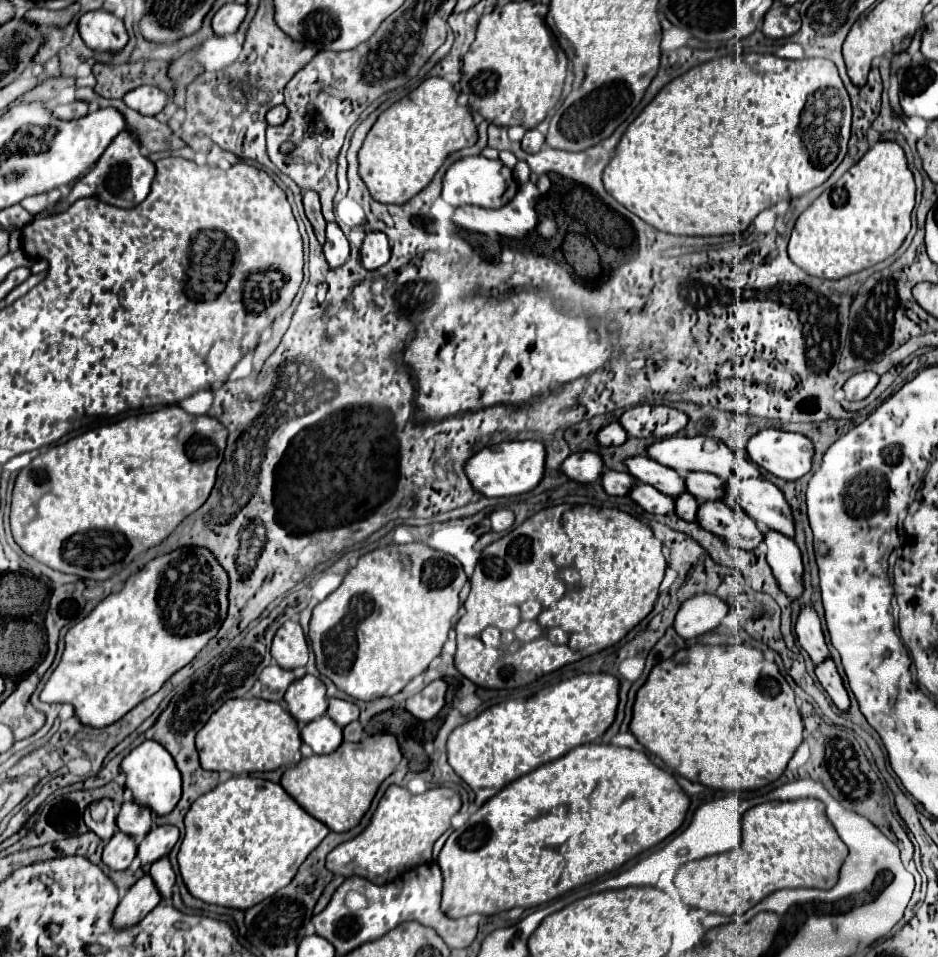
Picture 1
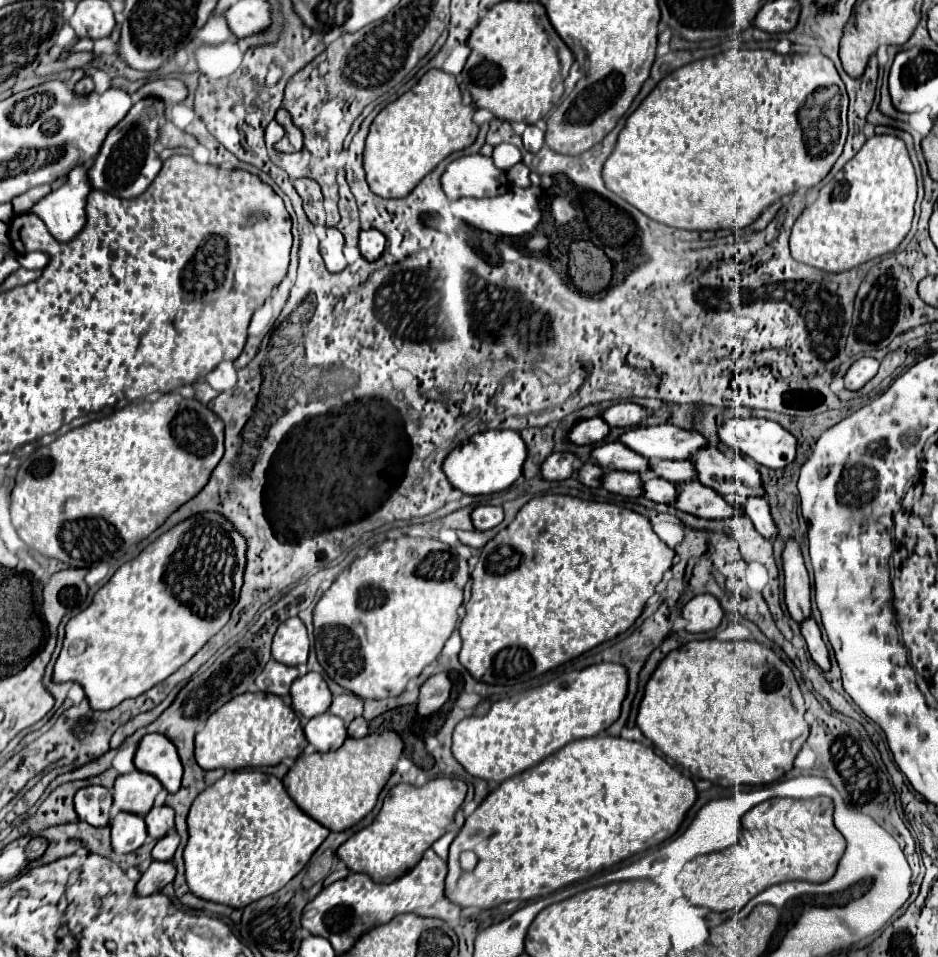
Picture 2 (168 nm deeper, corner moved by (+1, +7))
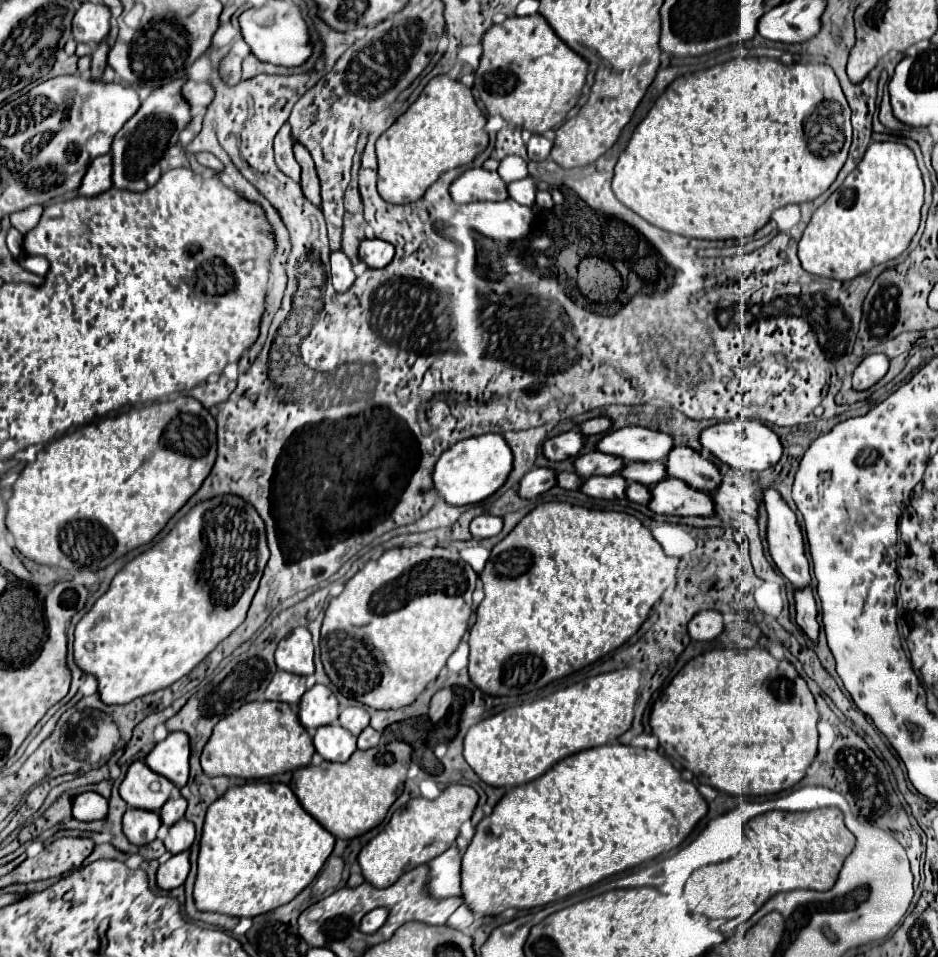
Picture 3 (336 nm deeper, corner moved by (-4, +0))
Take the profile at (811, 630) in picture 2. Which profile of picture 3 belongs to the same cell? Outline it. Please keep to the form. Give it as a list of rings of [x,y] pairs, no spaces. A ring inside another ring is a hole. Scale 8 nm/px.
[[[811,588],[795,592],[795,606],[797,606],[797,624],[807,634],[807,638],[817,644],[819,638],[819,624],[817,624],[817,606],[811,594]]]

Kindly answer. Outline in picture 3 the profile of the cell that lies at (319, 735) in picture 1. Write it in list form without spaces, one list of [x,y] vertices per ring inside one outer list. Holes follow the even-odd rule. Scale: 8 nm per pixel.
[[[327,724],[327,726],[317,728],[315,738],[313,738],[315,750],[321,754],[323,760],[329,760],[329,762],[349,760],[349,756],[357,748],[355,742],[357,738],[339,724]]]

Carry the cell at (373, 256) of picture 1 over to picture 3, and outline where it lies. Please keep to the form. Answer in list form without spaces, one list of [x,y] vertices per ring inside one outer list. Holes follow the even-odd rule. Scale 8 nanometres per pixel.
[[[373,238],[373,240],[363,240],[359,248],[359,258],[369,266],[369,268],[383,268],[393,260],[393,246],[385,240]]]

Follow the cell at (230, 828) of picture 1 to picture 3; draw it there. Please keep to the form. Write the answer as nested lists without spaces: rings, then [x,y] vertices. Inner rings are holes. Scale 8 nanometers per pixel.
[[[249,782],[231,786],[225,796],[217,798],[205,814],[203,834],[199,842],[195,906],[205,912],[219,912],[237,918],[253,918],[291,902],[305,886],[313,882],[327,856],[335,846],[335,836],[315,822],[299,804],[287,784],[277,782]]]

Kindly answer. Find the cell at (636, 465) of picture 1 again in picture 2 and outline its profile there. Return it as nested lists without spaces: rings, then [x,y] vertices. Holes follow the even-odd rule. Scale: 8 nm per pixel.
[[[604,443],[598,445],[596,449],[592,449],[590,457],[596,461],[596,465],[600,465],[604,471],[646,471],[648,469],[648,461],[644,461],[642,455],[634,453],[632,449],[624,447],[622,443]]]

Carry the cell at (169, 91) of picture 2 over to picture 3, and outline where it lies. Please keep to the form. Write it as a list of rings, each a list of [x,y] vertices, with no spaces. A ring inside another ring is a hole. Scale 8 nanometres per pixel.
[[[187,80],[183,86],[183,98],[195,108],[205,108],[213,100],[213,88],[207,82],[197,84],[193,80]]]

